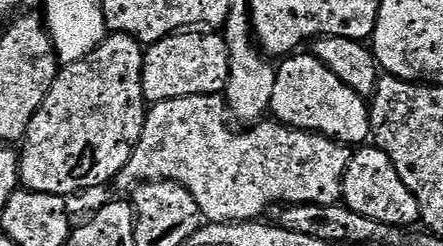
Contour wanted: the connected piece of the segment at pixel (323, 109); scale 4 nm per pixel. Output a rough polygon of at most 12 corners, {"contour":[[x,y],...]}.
{"contour":[[311,52],[279,62],[273,118],[360,147],[365,98]]}

